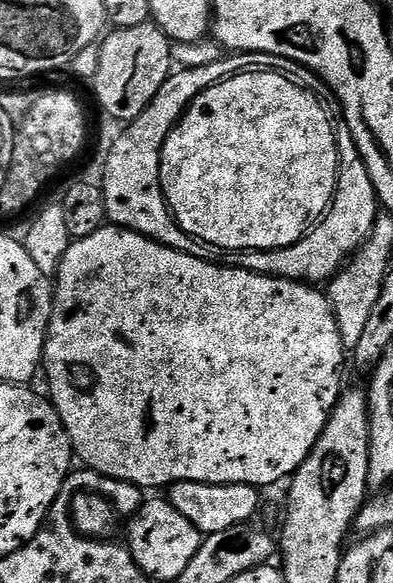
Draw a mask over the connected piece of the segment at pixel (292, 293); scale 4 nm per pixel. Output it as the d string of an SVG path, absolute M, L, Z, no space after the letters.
M106 225L98 229L98 233L90 233L90 237L75 240L69 245L67 253L62 257L60 268L54 276L54 302L52 305L52 324L48 327L48 339L44 343L43 370L48 370L48 387L52 390L50 402L60 414L62 425L68 430L68 437L72 441L72 449L77 460L80 459L85 468L98 472L100 475L109 475L115 479L121 479L127 483L135 483L141 489L148 487L167 488L174 483L182 481L198 481L199 483L249 483L257 489L265 489L271 483L280 483L296 474L296 471L306 461L306 457L314 449L314 445L324 432L324 426L328 424L328 417L335 409L337 401L342 394L340 387L340 370L344 367L344 354L346 348L340 330L336 314L332 312L332 303L323 290L295 279L282 279L279 275L261 275L258 271L247 271L244 267L225 267L219 263L209 263L201 259L199 255L188 255L185 251L175 251L172 247L166 247L163 243L149 239L146 235L139 235L137 231L130 231L115 225Z

